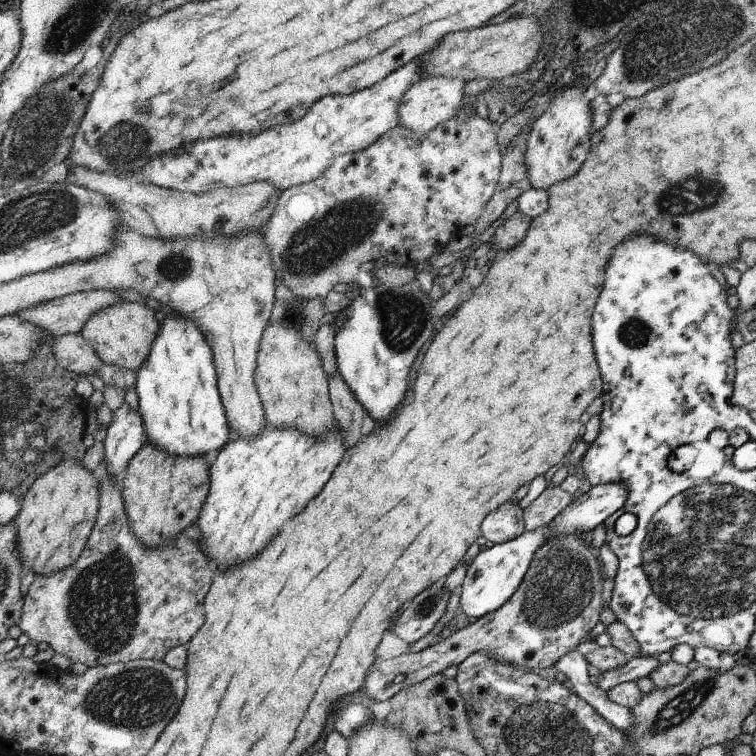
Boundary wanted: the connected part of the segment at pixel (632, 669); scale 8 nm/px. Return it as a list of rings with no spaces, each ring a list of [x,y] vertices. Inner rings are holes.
[[[640,656],[632,657],[629,659],[626,666],[622,668],[616,668],[616,670],[610,670],[610,672],[603,672],[598,676],[600,680],[598,683],[598,691],[607,692],[610,688],[618,684],[622,684],[628,681],[637,681],[639,678],[644,678],[652,674],[660,663],[657,656]]]

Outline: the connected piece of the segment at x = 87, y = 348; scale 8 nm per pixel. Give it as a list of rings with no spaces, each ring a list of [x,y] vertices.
[[[81,334],[55,335],[50,342],[58,362],[80,376],[97,375],[102,360],[93,346]]]

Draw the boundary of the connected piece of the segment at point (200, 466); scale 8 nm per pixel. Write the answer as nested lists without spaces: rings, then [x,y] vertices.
[[[144,443],[144,446],[136,452],[136,456],[130,460],[124,476],[122,476],[122,498],[124,499],[124,510],[128,516],[130,530],[136,534],[136,538],[146,548],[162,548],[176,540],[177,535],[190,526],[200,512],[200,506],[205,504],[210,484],[209,459],[205,456],[172,456],[166,450],[160,450],[158,446]]]

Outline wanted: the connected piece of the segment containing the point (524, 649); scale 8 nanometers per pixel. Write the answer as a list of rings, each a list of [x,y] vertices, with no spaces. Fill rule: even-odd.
[[[556,534],[552,536],[541,549],[536,550],[532,557],[532,564],[527,568],[526,574],[518,586],[518,590],[510,596],[508,602],[504,602],[498,610],[485,614],[476,622],[470,623],[463,629],[456,631],[446,639],[441,639],[438,644],[429,646],[418,654],[403,654],[392,660],[375,658],[371,674],[365,679],[361,687],[364,696],[380,702],[390,700],[400,690],[420,683],[434,674],[444,672],[449,666],[459,666],[470,654],[486,650],[490,654],[502,658],[505,662],[518,667],[550,668],[554,666],[562,656],[576,650],[582,640],[593,636],[600,629],[599,616],[604,608],[602,600],[603,565],[597,550],[591,547],[589,538],[585,536],[568,536],[568,534]]]

